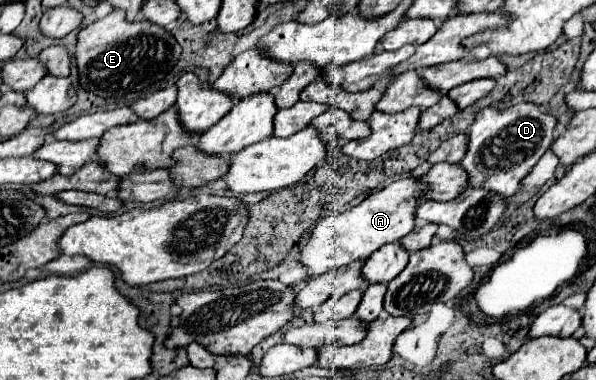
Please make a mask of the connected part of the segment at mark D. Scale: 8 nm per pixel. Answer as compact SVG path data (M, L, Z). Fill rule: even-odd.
M518 103L504 109L480 109L468 131L468 151L460 161L460 167L464 167L470 175L466 189L484 187L504 199L512 197L520 191L520 181L530 173L554 141L554 127L556 117L542 111L542 107L534 103Z

